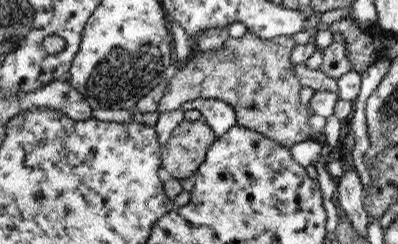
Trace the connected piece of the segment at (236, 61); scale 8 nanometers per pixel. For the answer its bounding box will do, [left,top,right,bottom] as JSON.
[157,29,318,148]

